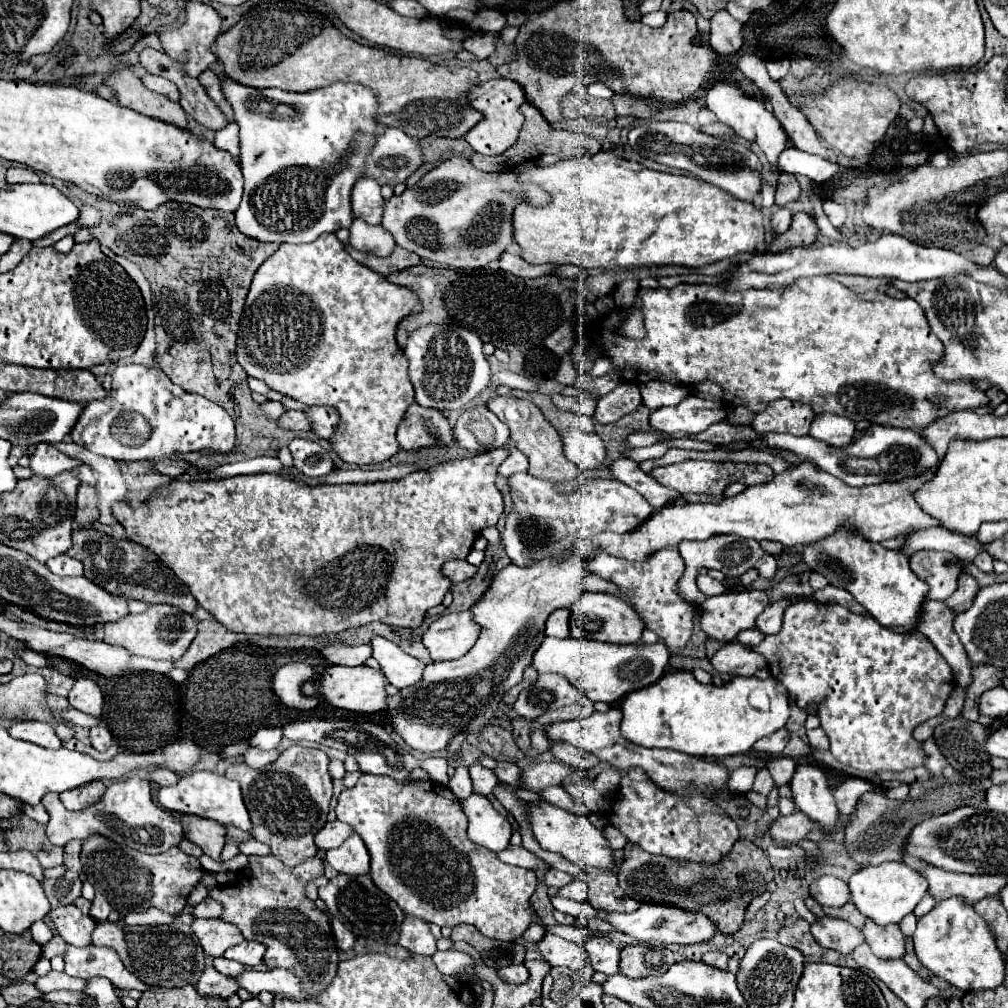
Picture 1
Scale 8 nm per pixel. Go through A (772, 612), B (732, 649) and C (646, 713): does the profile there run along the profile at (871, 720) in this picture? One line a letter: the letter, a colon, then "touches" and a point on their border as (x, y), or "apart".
A: touches (781, 621)
B: touches (761, 655)
C: touches (784, 686)

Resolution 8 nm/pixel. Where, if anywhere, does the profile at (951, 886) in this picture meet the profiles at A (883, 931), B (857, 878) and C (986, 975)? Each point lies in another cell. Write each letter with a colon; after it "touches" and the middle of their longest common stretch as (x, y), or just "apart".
A: apart
B: touches (926, 880)
C: touches (957, 895)

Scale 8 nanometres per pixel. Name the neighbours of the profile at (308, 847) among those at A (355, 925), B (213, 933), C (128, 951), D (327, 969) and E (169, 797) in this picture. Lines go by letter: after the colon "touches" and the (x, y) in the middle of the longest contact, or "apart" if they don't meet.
A: apart
B: apart
C: apart
D: touches (292, 865)
E: touches (242, 797)

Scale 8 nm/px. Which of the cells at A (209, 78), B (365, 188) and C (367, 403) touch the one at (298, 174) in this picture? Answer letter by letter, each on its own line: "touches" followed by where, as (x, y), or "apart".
A: touches (225, 98)
B: touches (350, 197)
C: touches (309, 242)

